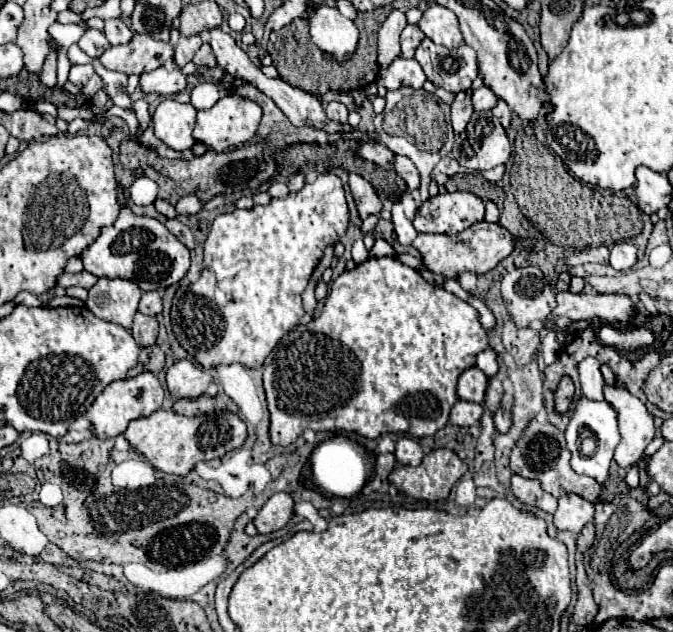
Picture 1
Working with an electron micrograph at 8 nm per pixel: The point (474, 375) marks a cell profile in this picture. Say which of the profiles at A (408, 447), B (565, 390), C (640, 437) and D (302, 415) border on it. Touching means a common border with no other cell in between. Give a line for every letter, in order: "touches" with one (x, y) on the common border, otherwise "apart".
A: apart
B: apart
C: apart
D: touches (458, 380)

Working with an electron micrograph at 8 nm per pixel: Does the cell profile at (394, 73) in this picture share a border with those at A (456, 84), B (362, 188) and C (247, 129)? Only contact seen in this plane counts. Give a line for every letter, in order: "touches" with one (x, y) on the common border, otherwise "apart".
A: touches (421, 67)
B: apart
C: apart

